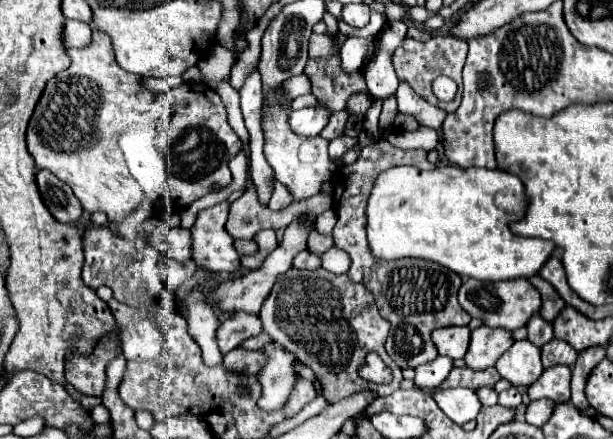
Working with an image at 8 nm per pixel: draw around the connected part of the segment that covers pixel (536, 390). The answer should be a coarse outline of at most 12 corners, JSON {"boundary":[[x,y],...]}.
{"boundary":[[546,368],[528,398],[570,400],[570,368]]}

